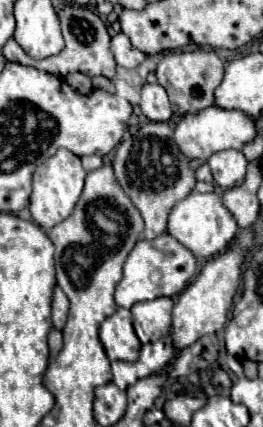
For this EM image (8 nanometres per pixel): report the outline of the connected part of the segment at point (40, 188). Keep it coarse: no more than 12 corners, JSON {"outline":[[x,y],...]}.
{"outline":[[66,148],[34,172],[30,214],[46,230],[80,200],[86,170]]}

